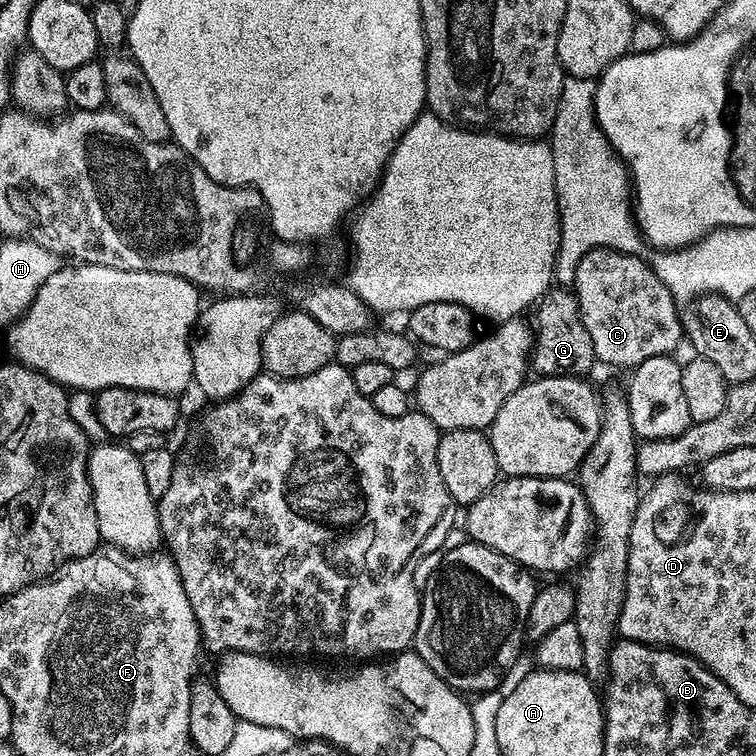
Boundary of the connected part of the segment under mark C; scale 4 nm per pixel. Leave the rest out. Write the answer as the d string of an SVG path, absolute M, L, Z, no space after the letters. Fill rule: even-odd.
M592 248L578 262L574 291L580 307L580 320L590 334L594 354L602 365L613 364L616 368L637 368L646 358L672 356L680 340L685 339L684 325L680 322L678 302L670 290L658 278L651 263L640 254L619 252L613 248Z

